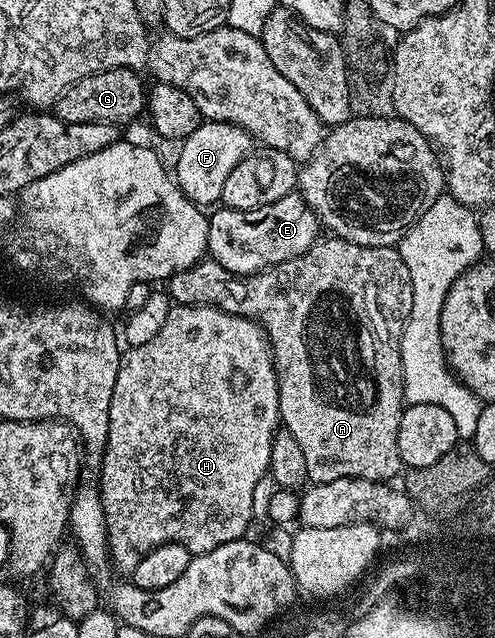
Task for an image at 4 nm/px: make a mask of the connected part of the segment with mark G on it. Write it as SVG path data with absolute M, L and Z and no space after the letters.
M113 68L80 78L64 94L60 94L52 105L53 115L69 124L80 122L104 122L115 126L130 124L138 115L143 115L148 104L148 92L142 89L142 80L133 68Z

